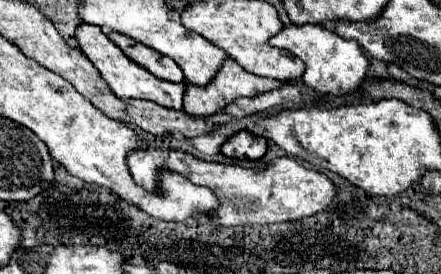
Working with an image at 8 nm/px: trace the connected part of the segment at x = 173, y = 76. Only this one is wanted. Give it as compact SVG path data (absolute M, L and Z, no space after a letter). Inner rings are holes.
M112 31L108 37L126 53L126 57L130 57L134 63L142 65L144 69L148 69L152 75L166 79L166 81L174 81L174 83L184 81L182 69L170 57L166 57L150 47L142 47L142 43L134 41L132 37L122 35L118 31Z

